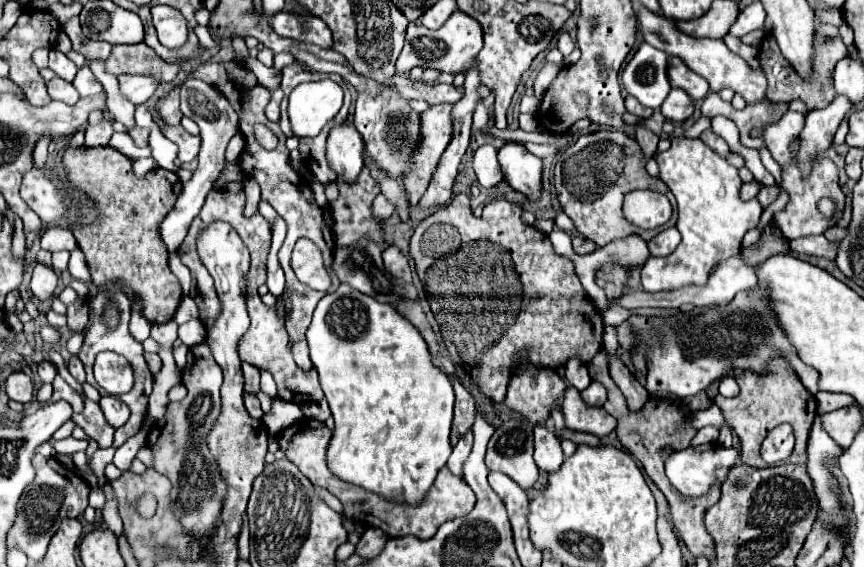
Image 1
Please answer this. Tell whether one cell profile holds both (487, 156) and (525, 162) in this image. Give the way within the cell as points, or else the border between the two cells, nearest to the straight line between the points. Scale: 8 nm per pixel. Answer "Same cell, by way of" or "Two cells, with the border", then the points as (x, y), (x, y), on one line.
Two cells, with the border (498, 150), (498, 160), (501, 166), (501, 171), (504, 175), (504, 180)

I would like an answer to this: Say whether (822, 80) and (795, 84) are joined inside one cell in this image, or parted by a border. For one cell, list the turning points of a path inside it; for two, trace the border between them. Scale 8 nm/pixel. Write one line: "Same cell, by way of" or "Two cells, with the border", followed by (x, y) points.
Same cell, by way of (808, 87)

